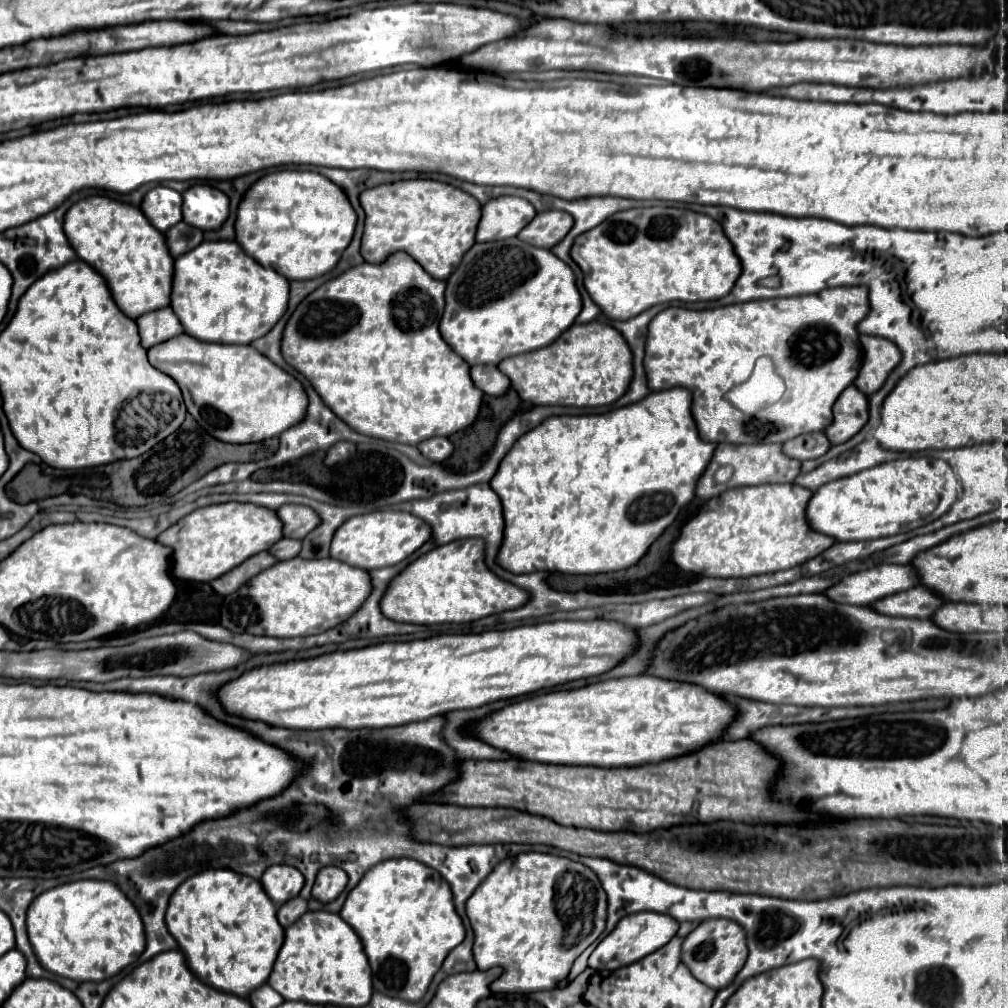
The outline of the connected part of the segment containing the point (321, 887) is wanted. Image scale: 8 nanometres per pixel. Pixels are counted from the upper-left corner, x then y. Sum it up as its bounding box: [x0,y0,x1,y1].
[312,867,348,903]

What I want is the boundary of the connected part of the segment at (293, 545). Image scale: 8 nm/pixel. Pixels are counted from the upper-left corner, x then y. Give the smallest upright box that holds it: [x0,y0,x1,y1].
[268,539,302,561]

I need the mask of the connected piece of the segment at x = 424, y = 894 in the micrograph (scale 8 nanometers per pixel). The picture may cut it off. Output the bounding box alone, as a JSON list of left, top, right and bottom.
[340,857,464,1001]

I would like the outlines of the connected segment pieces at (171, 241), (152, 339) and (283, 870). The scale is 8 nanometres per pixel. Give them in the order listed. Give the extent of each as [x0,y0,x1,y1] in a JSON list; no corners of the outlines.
[[164,221,202,257],[136,307,184,349],[260,865,304,905]]

